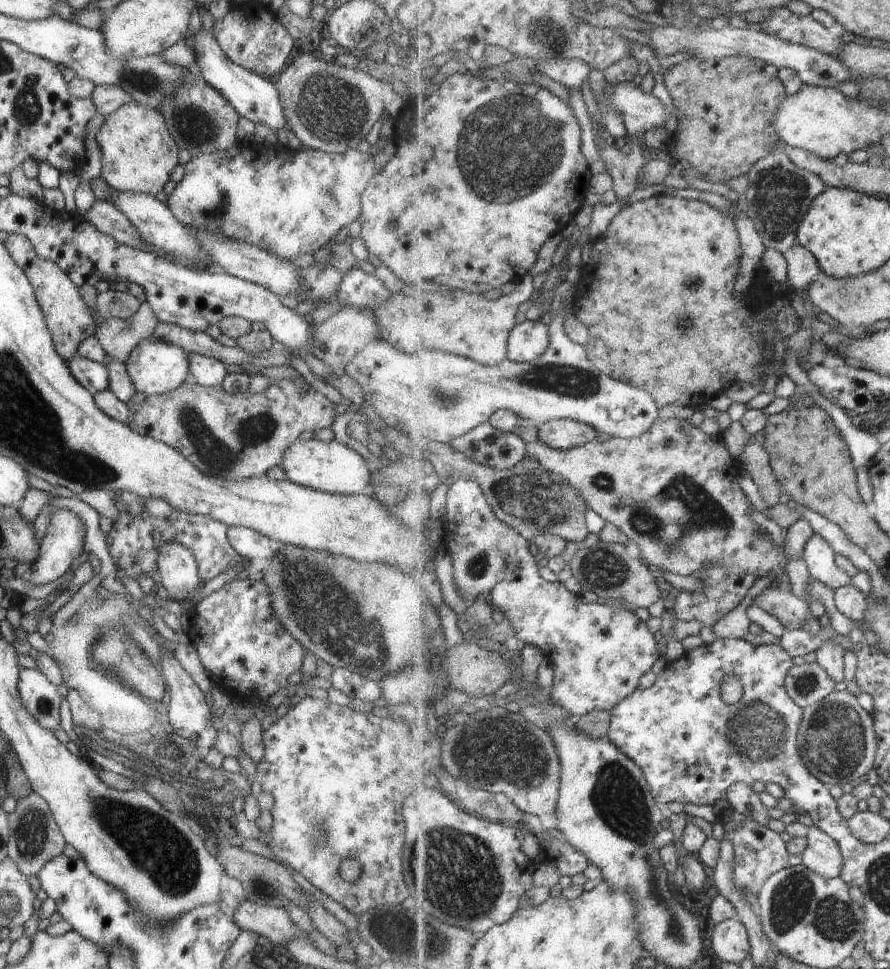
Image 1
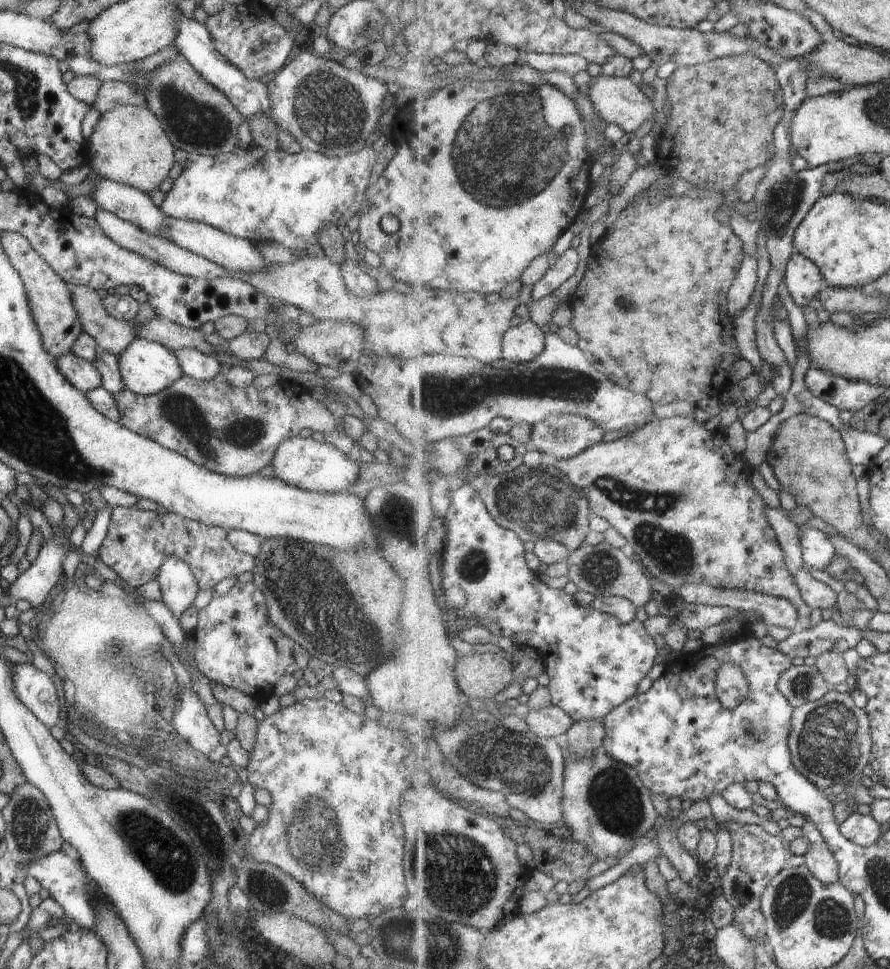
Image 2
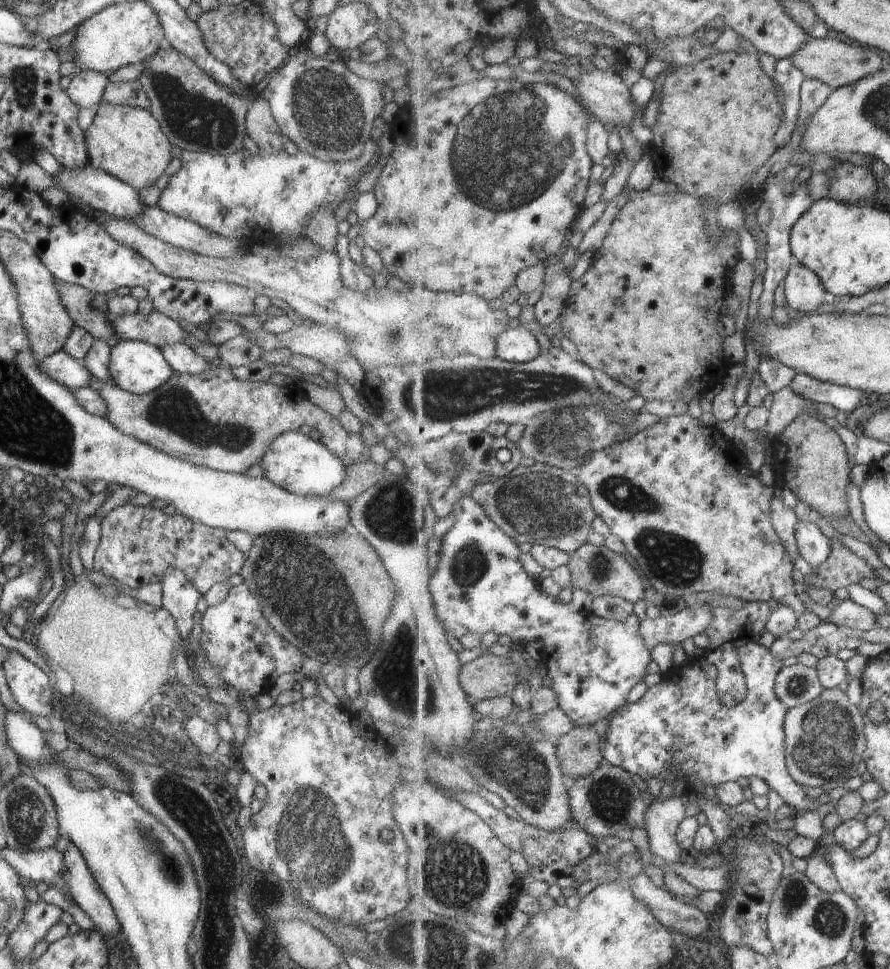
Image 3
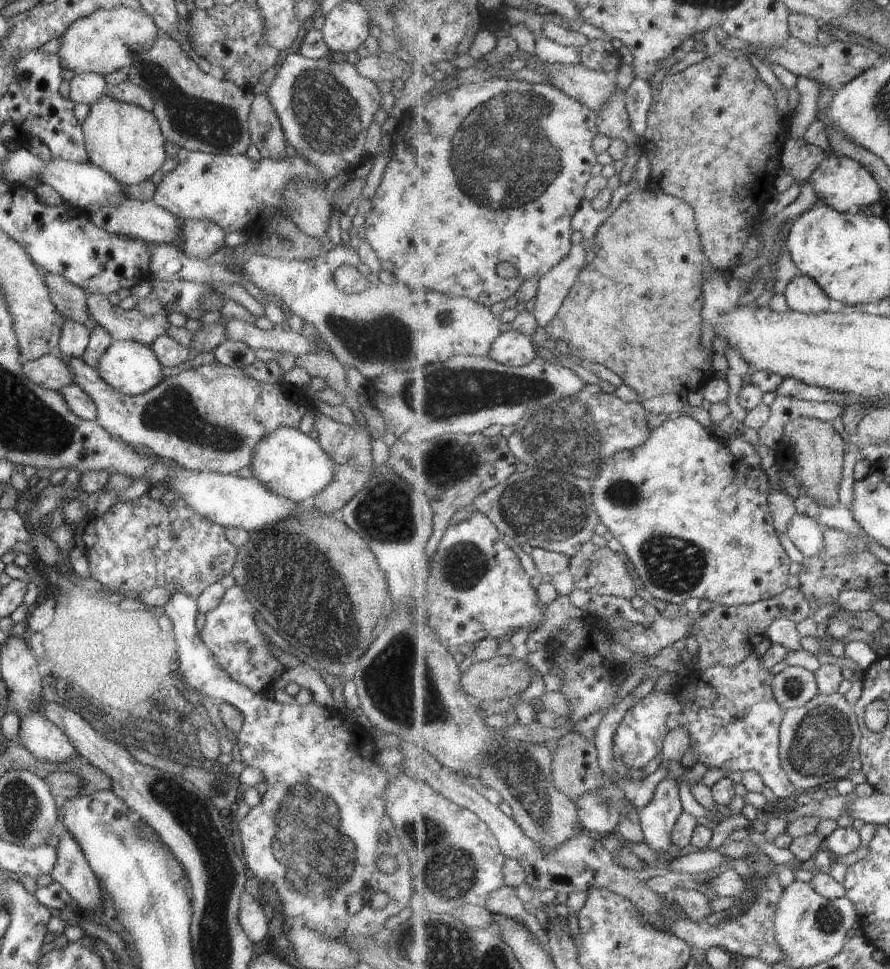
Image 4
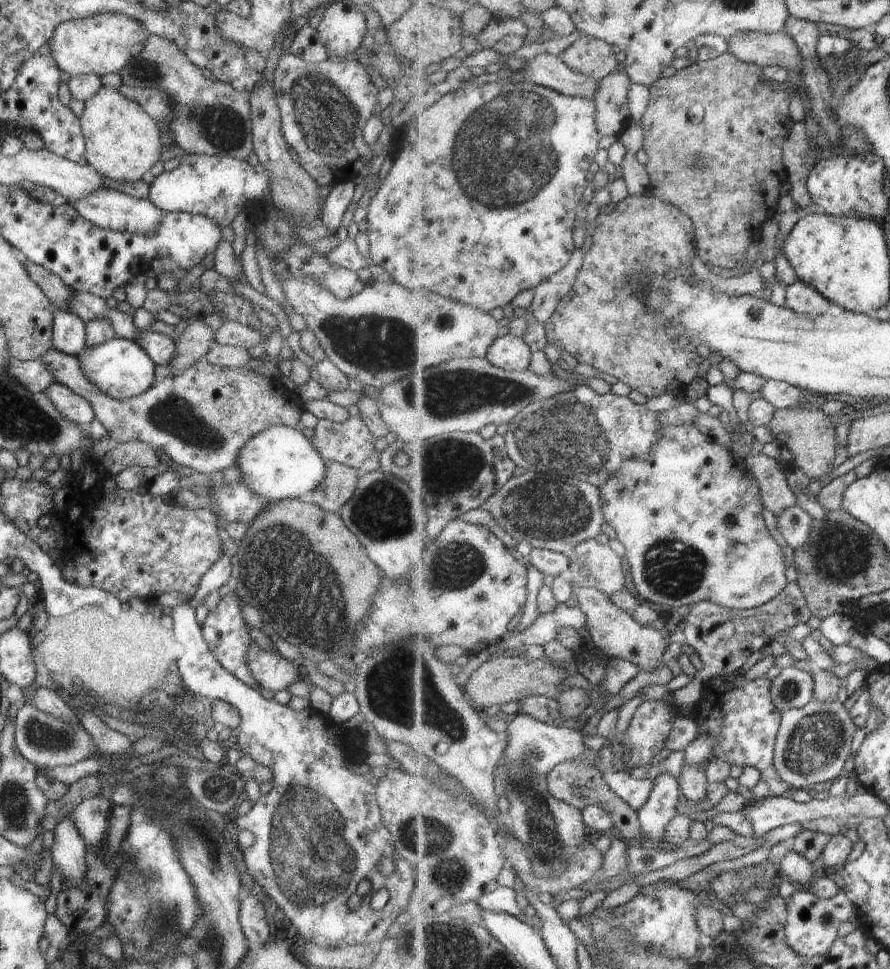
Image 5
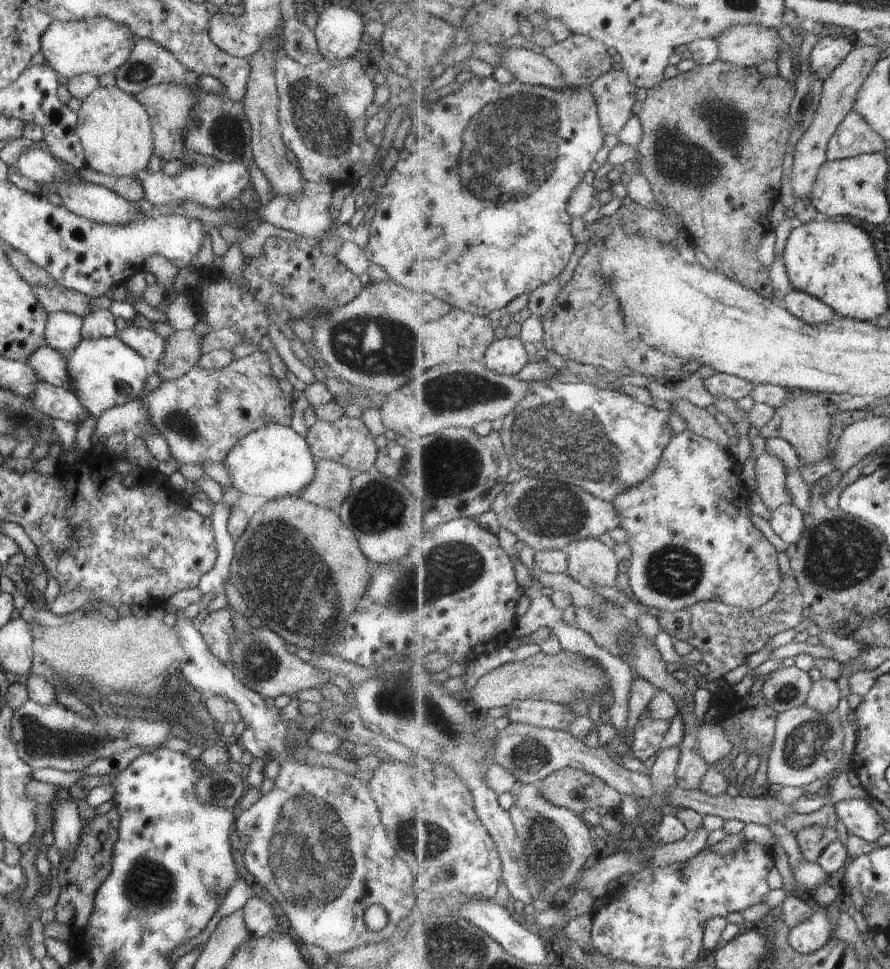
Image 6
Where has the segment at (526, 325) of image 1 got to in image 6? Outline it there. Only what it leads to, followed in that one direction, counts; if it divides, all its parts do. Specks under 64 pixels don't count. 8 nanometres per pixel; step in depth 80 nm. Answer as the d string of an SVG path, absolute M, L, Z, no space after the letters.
M504 337L489 346L483 362L493 372L516 376L529 363L529 354L520 338Z

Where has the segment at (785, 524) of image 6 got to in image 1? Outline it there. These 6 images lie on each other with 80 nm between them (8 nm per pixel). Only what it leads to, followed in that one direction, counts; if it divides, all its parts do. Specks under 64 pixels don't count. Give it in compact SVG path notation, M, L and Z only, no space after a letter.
M815 533L806 542L802 554L813 578L836 592L839 588L850 586L851 577L835 564L835 555L835 550Z

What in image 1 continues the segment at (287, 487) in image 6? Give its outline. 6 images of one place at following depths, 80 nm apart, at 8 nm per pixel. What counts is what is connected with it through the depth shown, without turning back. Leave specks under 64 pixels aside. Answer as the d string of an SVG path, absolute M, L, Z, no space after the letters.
M314 438L302 441L296 440L291 446L285 448L278 466L285 472L285 480L288 482L312 490L339 495L361 493L361 490L370 481L371 474L367 462L354 450L334 440L321 442L321 440Z

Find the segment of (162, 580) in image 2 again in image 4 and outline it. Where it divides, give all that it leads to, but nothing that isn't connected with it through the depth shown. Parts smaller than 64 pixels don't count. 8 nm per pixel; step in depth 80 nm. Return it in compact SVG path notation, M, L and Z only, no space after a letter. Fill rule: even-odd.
M169 589L171 598L163 604L164 615L166 615L172 623L172 634L176 643L176 657L175 661L179 665L178 671L185 676L185 682L187 686L199 690L201 694L213 699L219 699L222 703L228 703L234 708L237 708L243 716L243 724L239 728L239 732L235 735L237 738L237 747L239 748L240 758L245 764L245 767L257 768L257 771L261 772L263 780L267 784L267 791L259 804L254 808L251 808L241 820L238 821L239 834L241 836L241 843L243 845L243 858L245 859L246 868L249 868L258 880L261 882L267 882L279 896L279 902L283 906L283 915L290 921L296 924L305 924L309 930L317 932L321 938L329 938L335 940L348 940L354 939L357 944L366 945L372 940L372 936L379 933L382 930L382 924L388 917L394 919L400 918L406 913L408 907L409 896L411 896L411 884L408 874L409 860L405 855L405 850L401 848L399 840L395 835L393 824L389 820L389 816L385 814L385 802L383 801L383 792L385 786L392 775L387 772L386 766L379 764L375 760L377 755L377 748L374 744L374 733L368 732L362 729L358 723L348 723L346 717L337 709L325 708L311 700L307 704L277 704L274 700L267 700L260 693L249 691L249 688L237 684L233 680L229 679L229 676L219 667L219 664L213 658L213 654L203 645L203 642L199 637L199 630L195 628L196 615L198 614L198 606L196 605L196 599L181 590ZM376 892L383 892L387 896L387 902L380 910L373 910L370 906L370 898Z

